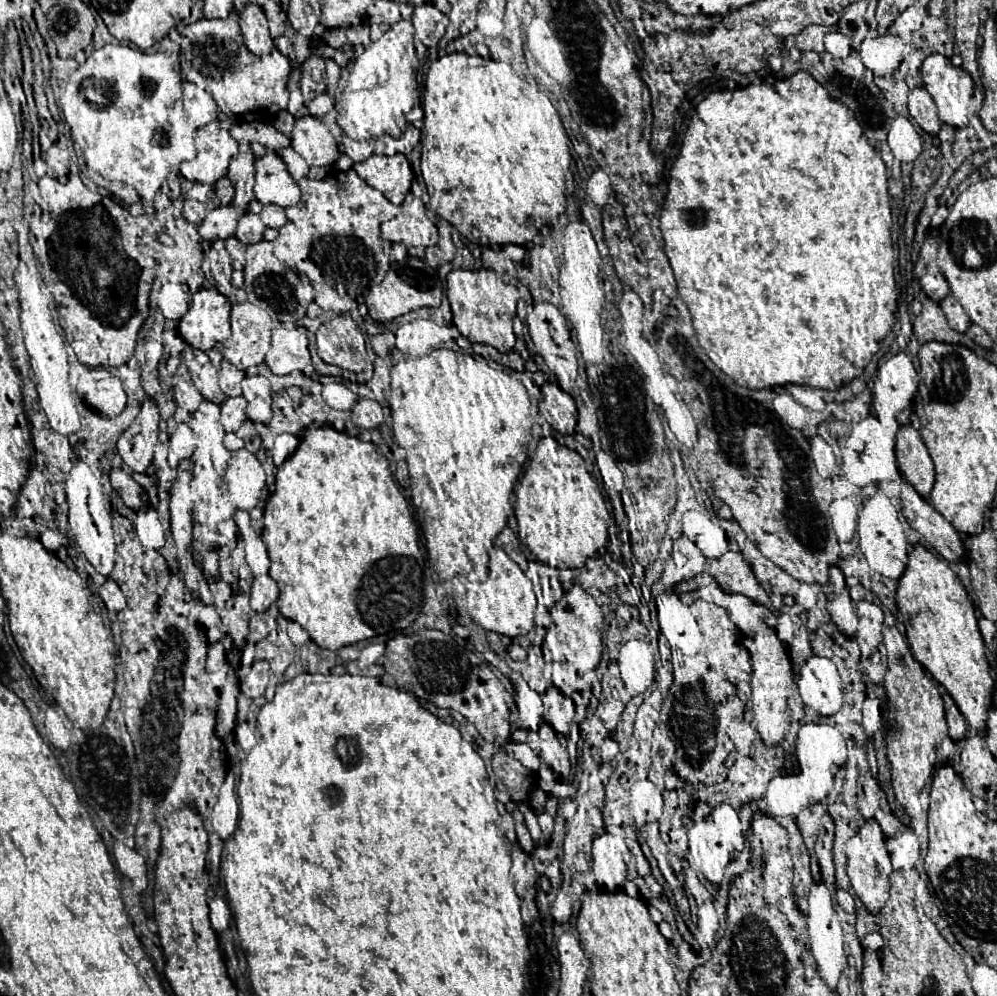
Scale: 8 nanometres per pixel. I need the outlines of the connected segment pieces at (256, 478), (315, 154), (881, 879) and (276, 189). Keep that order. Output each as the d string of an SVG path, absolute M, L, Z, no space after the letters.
M245 449L231 451L225 483L229 487L231 505L235 509L251 511L259 503L259 495L265 487L265 471Z
M301 117L291 127L289 147L303 157L307 165L329 167L337 161L339 149L323 121L315 117Z
M867 821L847 843L845 843L845 859L847 859L847 877L853 893L861 899L863 907L869 913L879 913L885 905L885 897L889 901L889 883L887 877L893 871L885 853L885 845L881 839L881 831L877 821Z
M263 155L255 161L255 199L261 205L277 205L281 209L291 207L299 201L299 187L285 171L281 159L273 155Z

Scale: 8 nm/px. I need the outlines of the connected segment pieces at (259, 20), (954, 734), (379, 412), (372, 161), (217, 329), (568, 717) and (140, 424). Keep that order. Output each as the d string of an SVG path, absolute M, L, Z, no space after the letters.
M247 5L243 9L243 13L239 15L239 31L251 55L267 55L273 49L267 31L267 19L259 7Z
M953 705L945 707L945 721L947 721L947 727L949 727L951 741L953 743L963 741L965 739L965 733L967 733L967 725L965 725L965 721L961 719L961 715L957 713L957 709Z
M359 399L351 409L351 423L357 429L377 429L383 423L383 409L369 399Z
M371 155L353 167L371 187L379 189L393 205L399 205L411 187L411 167L405 155Z
M199 289L191 295L187 311L177 327L187 347L209 351L217 343L229 339L229 301L213 289Z
M547 689L543 697L543 721L555 733L567 735L575 723L575 705L567 697L561 697L555 689Z
M145 399L141 413L117 439L119 457L135 473L145 473L151 465L151 455L157 445L157 421L159 409Z

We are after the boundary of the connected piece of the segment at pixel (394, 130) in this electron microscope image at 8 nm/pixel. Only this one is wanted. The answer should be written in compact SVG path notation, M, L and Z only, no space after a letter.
M405 19L395 23L377 41L353 61L345 87L341 89L343 107L337 109L337 125L353 141L377 139L381 135L401 137L407 129L405 111L413 107L413 63L415 63L415 41L413 25Z

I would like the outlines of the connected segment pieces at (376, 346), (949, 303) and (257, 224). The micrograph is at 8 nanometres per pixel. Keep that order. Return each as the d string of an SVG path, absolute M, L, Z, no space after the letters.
M381 331L377 335L371 337L371 347L375 351L375 355L379 357L387 357L389 351L395 347L395 335L391 331Z
M951 295L945 297L939 303L939 307L941 307L941 311L943 311L943 315L945 315L945 319L947 319L947 323L949 323L949 327L953 331L957 331L957 333L965 333L967 331L967 327L971 325L971 321L965 315L965 311L961 309L961 305L957 305L955 297L951 297Z
M245 213L245 215L239 219L239 223L237 223L235 237L237 237L241 243L245 243L245 245L257 243L257 241L261 241L261 237L263 237L263 229L265 229L265 227L263 227L259 215L255 215L255 213Z

